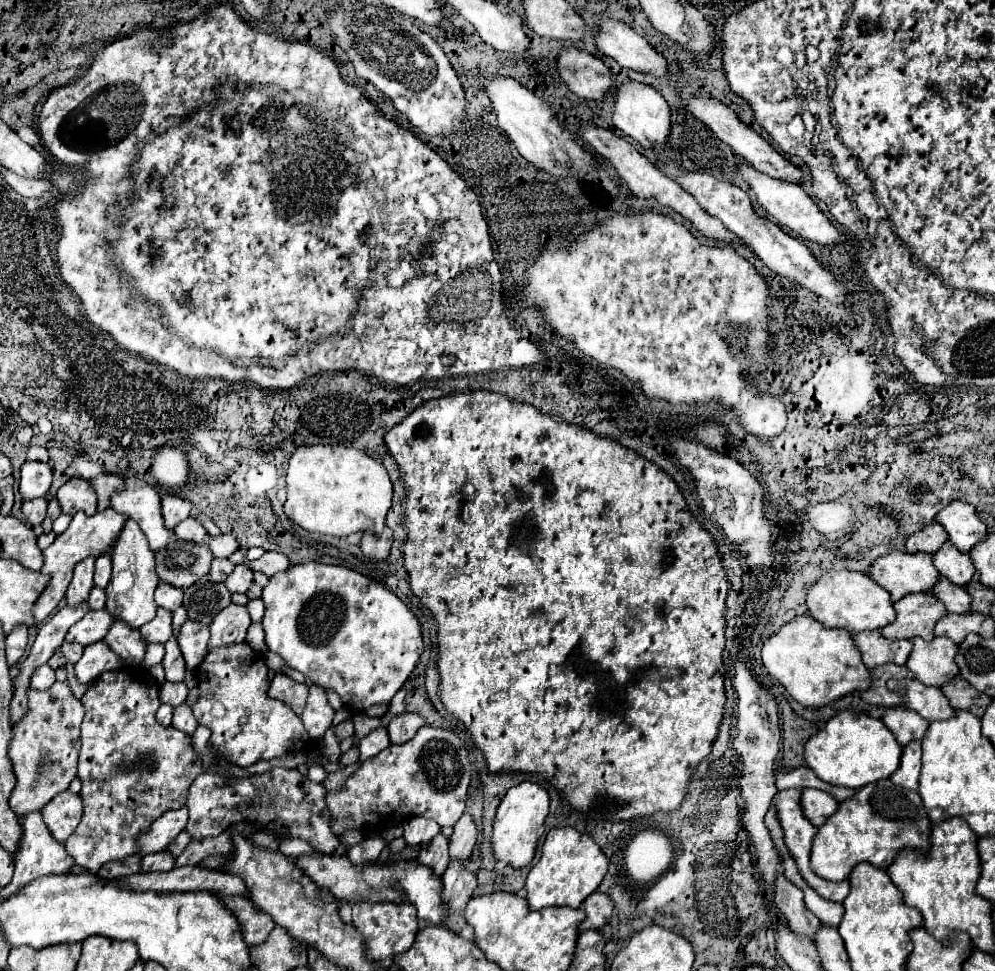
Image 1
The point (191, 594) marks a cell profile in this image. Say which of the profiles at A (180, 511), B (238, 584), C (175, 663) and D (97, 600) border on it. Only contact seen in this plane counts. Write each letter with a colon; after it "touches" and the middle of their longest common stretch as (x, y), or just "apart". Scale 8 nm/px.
A: apart
B: touches (227, 587)
C: apart
D: apart

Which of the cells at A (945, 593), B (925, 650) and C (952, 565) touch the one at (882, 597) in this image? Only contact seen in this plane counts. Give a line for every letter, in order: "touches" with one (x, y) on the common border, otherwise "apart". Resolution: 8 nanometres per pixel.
A: apart
B: apart
C: apart

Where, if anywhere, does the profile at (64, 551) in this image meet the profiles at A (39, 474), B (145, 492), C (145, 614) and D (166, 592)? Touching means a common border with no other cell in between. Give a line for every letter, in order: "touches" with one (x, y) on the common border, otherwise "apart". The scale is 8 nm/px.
A: apart
B: touches (118, 511)
C: touches (117, 536)
D: apart

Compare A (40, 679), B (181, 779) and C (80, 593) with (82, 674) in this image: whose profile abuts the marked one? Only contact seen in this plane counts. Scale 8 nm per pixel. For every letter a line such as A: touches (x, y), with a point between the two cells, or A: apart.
A: apart
B: touches (108, 671)
C: apart

